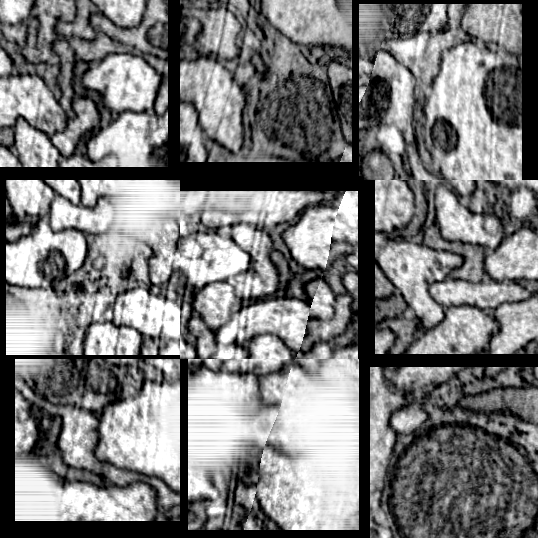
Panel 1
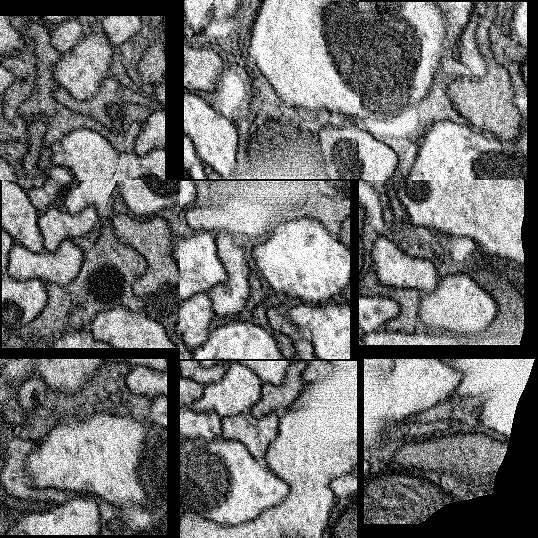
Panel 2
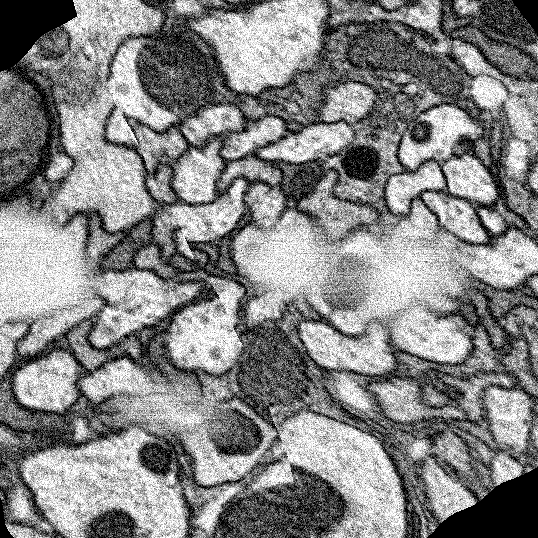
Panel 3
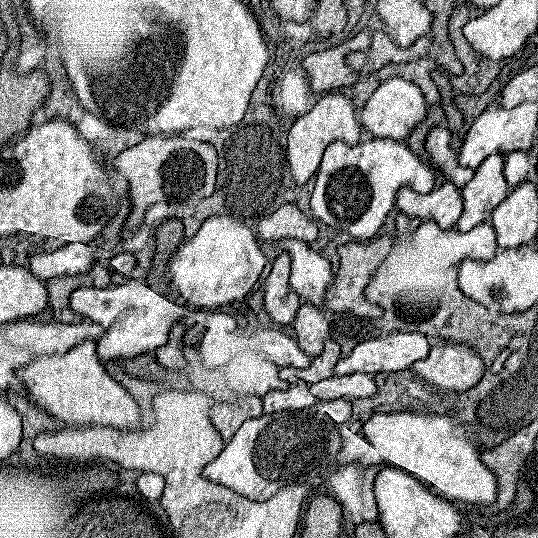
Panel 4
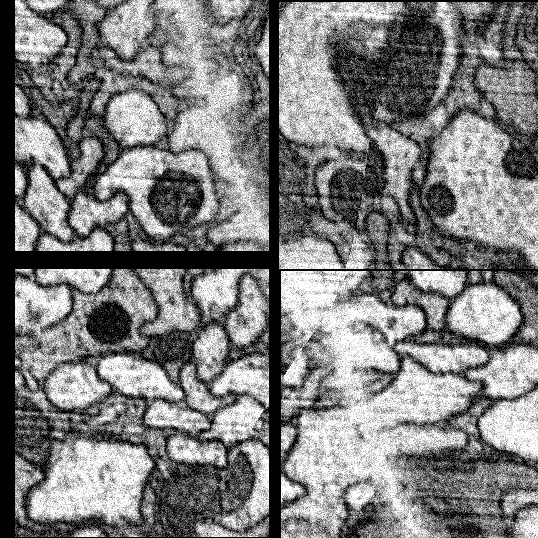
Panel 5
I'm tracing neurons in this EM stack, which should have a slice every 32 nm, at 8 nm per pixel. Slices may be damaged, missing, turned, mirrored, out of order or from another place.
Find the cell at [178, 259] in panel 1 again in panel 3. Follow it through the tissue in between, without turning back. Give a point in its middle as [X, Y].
[341, 219]

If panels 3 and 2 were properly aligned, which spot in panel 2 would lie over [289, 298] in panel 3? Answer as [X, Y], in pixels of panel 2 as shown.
[212, 206]

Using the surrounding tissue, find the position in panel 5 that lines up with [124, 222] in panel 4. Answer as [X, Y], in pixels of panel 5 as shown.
[415, 214]

